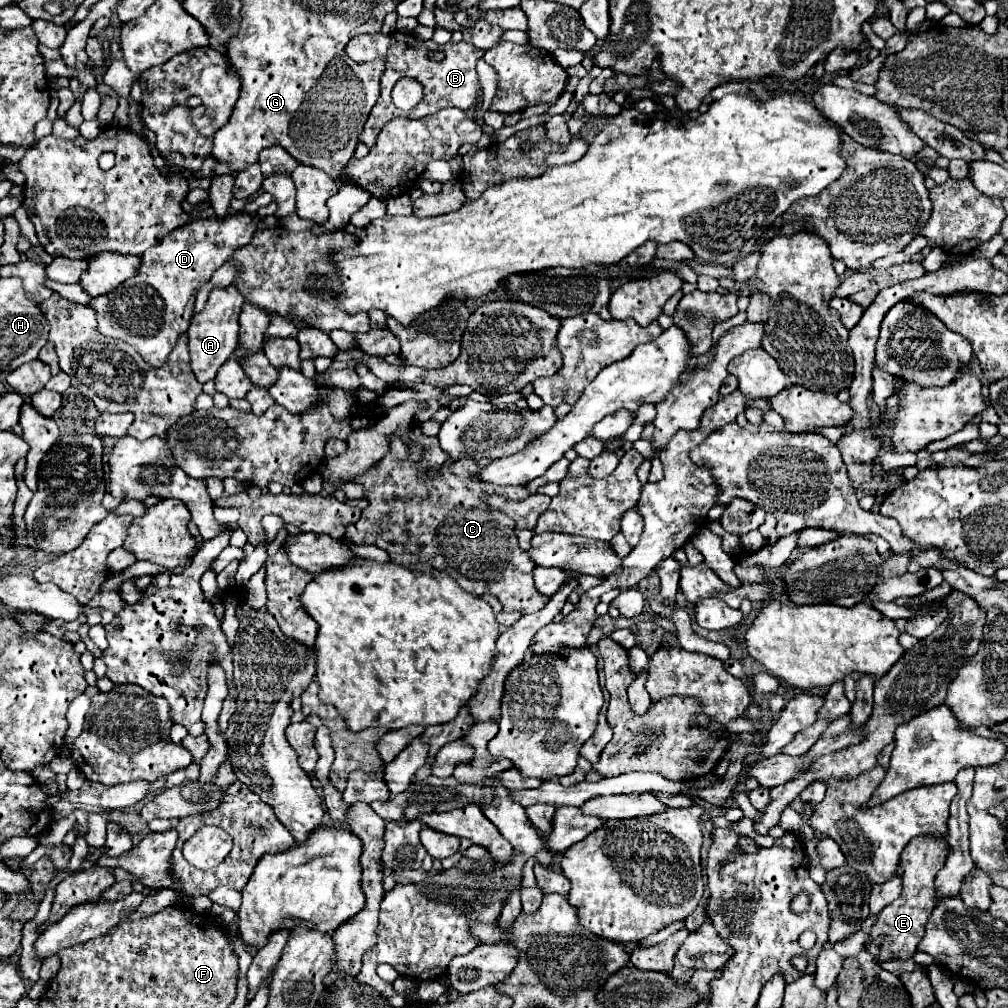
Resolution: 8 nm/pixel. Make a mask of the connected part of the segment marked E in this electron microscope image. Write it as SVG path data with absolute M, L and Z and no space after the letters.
M916 836L904 848L900 858L900 870L898 870L902 876L902 894L876 916L876 924L872 926L872 932L870 932L870 938L876 938L880 934L886 936L882 942L882 952L876 958L878 962L890 960L890 958L906 960L914 956L916 946L924 936L924 926L928 922L928 916L938 904L934 878L938 870L944 866L948 852L950 850L948 850L946 838L936 838L936 836Z

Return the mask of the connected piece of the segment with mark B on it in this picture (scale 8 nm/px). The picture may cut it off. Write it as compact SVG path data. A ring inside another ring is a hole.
M378 32L378 34L354 36L346 44L346 52L348 52L348 56L352 60L356 60L356 62L370 62L370 60L378 58L378 60L384 60L384 64L386 64L386 70L384 70L382 80L380 80L380 98L378 98L376 106L372 108L372 112L368 116L364 132L360 134L360 142L370 148L374 144L380 128L386 122L390 122L392 118L398 118L398 116L422 118L422 116L434 114L434 112L438 112L440 108L446 108L446 106L456 106L456 108L468 110L474 104L478 104L478 100L480 100L480 86L478 86L478 76L476 76L476 62L480 58L478 56L480 52L476 50L476 56L474 56L472 48L474 46L468 44L468 42L458 42L458 44L456 42L448 42L444 46L438 46L434 40L420 40L414 34L402 34L402 32L390 32L390 34L380 34ZM462 48L466 48L466 50L462 50ZM434 52L442 52L444 60L440 60L440 62L432 60L430 54L434 54ZM404 76L416 78L424 86L424 100L422 100L422 104L416 106L410 112L398 110L392 104L392 98L390 98L392 86L400 78L404 78Z

